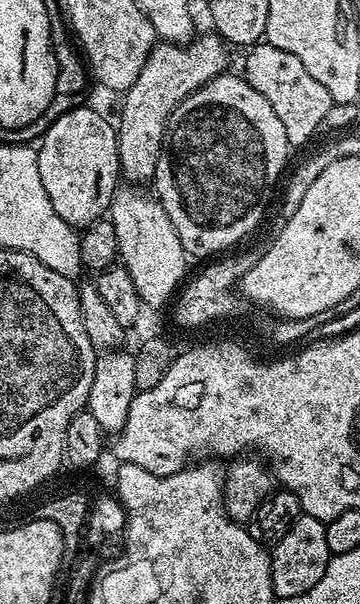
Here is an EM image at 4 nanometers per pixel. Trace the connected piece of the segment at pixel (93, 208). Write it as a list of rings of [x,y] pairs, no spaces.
[[[73,108],[54,118],[36,151],[43,187],[64,222],[84,230],[108,213],[121,176],[117,129],[112,119],[100,116],[93,108]]]

